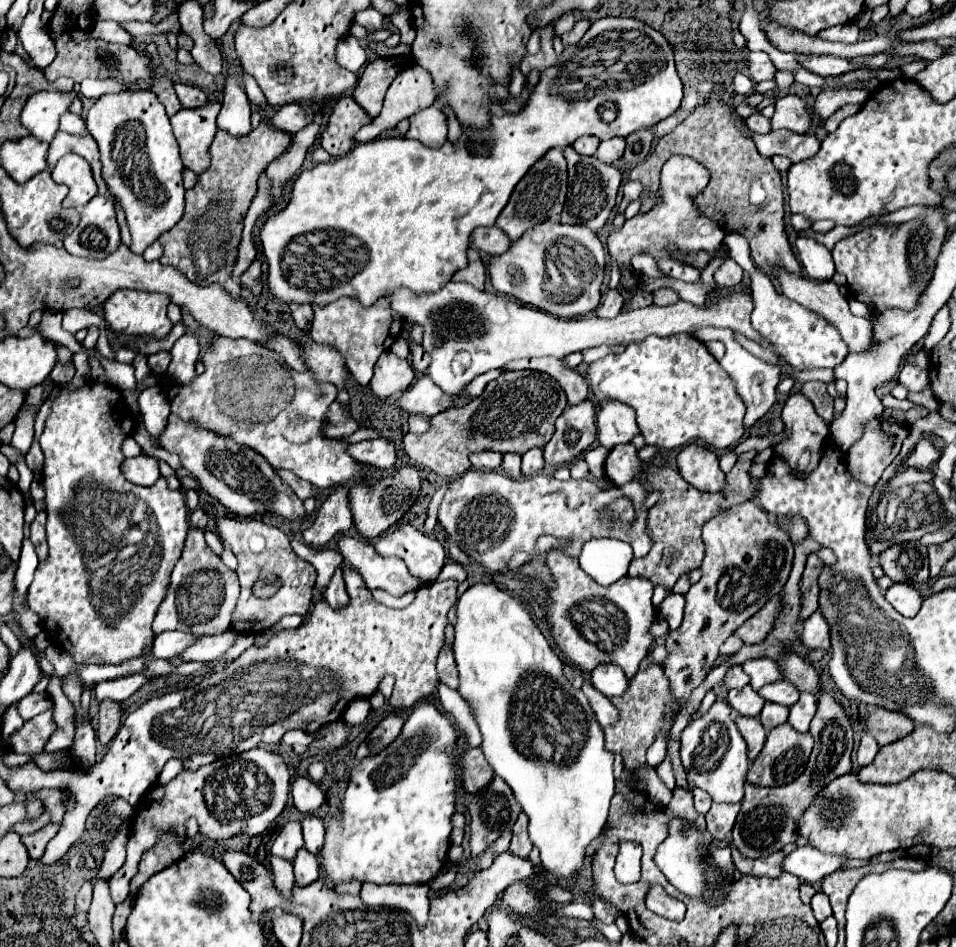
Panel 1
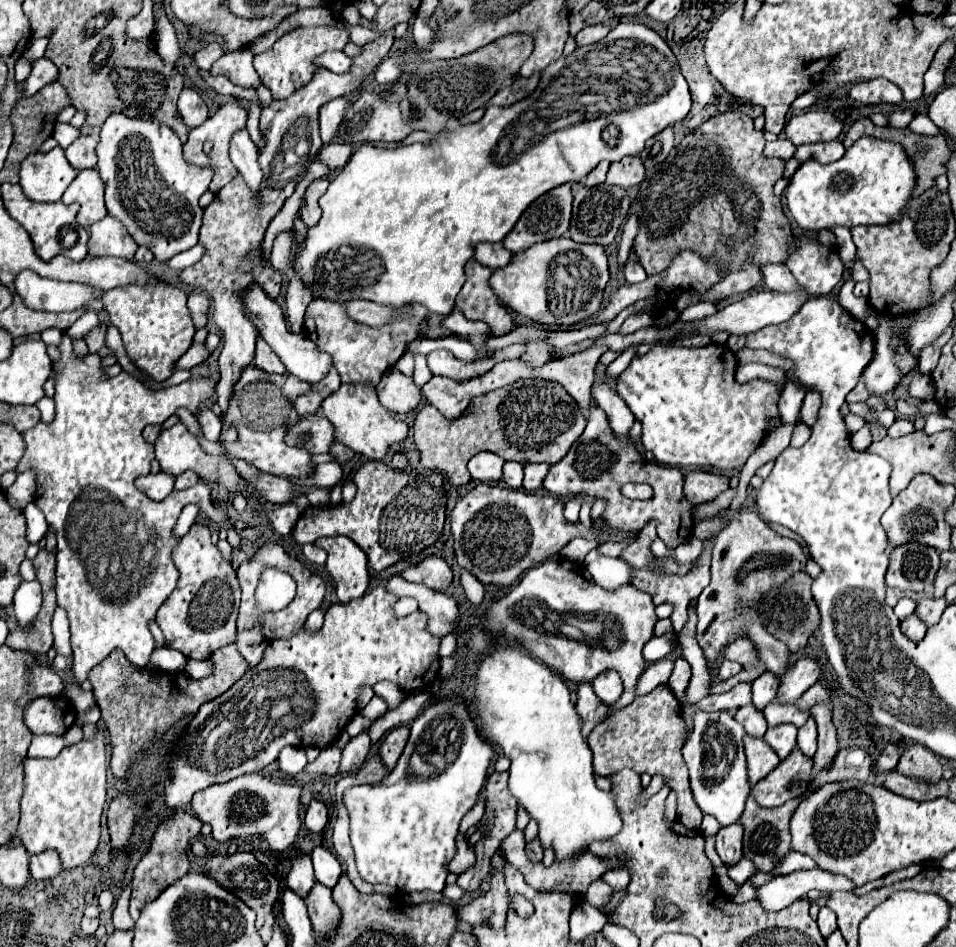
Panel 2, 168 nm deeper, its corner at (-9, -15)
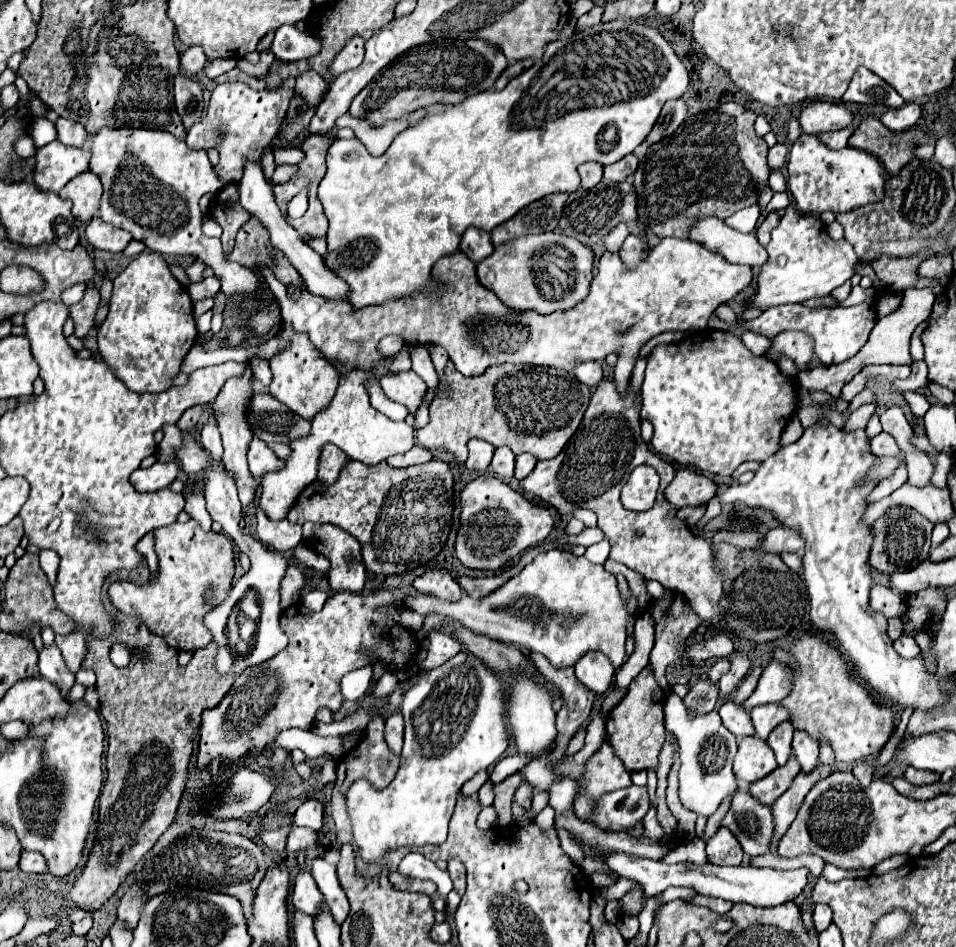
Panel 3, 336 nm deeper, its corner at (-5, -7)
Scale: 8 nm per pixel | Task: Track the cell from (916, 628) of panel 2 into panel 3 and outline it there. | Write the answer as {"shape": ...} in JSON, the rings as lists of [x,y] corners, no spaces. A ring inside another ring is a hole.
{"shape":[[[901,634],[899,640],[897,640],[893,646],[895,646],[895,652],[897,652],[901,658],[917,658],[917,656],[921,654],[915,638],[909,636],[909,634]]]}

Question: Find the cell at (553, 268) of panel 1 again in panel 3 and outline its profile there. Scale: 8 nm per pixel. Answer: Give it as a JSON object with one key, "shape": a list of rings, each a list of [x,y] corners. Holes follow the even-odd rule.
{"shape":[[[467,228],[459,250],[477,264],[477,280],[487,290],[503,300],[505,306],[513,310],[535,310],[539,314],[551,314],[555,310],[569,310],[573,304],[581,302],[589,294],[589,280],[593,278],[593,252],[587,246],[581,246],[579,240],[573,240],[559,230],[543,232],[539,236],[521,236],[505,244],[491,244],[491,236],[479,228]],[[551,246],[551,270],[547,264],[539,262],[541,254]]]}

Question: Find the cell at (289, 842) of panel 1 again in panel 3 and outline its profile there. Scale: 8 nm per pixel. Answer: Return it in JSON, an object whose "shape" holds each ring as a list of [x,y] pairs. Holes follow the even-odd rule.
{"shape":[[[299,872],[295,886],[293,886],[293,906],[307,914],[307,916],[319,916],[321,914],[321,906],[323,906],[323,894],[319,892],[313,876],[309,872]]]}

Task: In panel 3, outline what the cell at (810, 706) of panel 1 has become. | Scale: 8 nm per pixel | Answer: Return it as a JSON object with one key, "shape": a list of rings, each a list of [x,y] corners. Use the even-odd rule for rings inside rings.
{"shape":[[[797,732],[793,736],[793,754],[797,762],[801,764],[801,772],[809,774],[817,766],[817,756],[819,756],[819,744],[815,740],[809,740],[805,732]]]}

